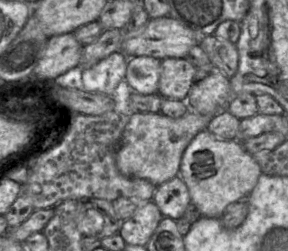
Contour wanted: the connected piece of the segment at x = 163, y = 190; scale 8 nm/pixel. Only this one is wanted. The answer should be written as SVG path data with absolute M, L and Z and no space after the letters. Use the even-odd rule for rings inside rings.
M177 175L156 187L152 200L163 216L174 220L182 218L191 202L188 187L183 179Z

